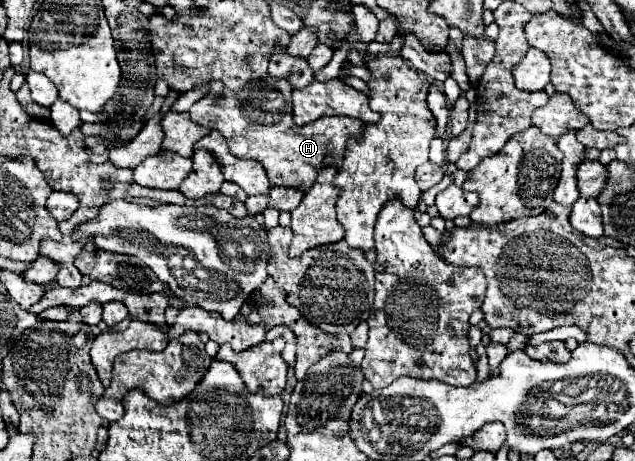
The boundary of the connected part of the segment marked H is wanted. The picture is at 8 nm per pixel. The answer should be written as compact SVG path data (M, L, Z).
M278 78L278 82L272 80L272 110L264 110L232 90L224 90L220 98L206 94L190 108L190 118L200 126L224 134L236 158L262 162L274 186L298 186L306 192L314 184L316 172L330 164L342 166L344 142L350 136L358 136L364 124L354 118L324 116L306 126L296 126L290 114L290 88L290 82L284 78Z

